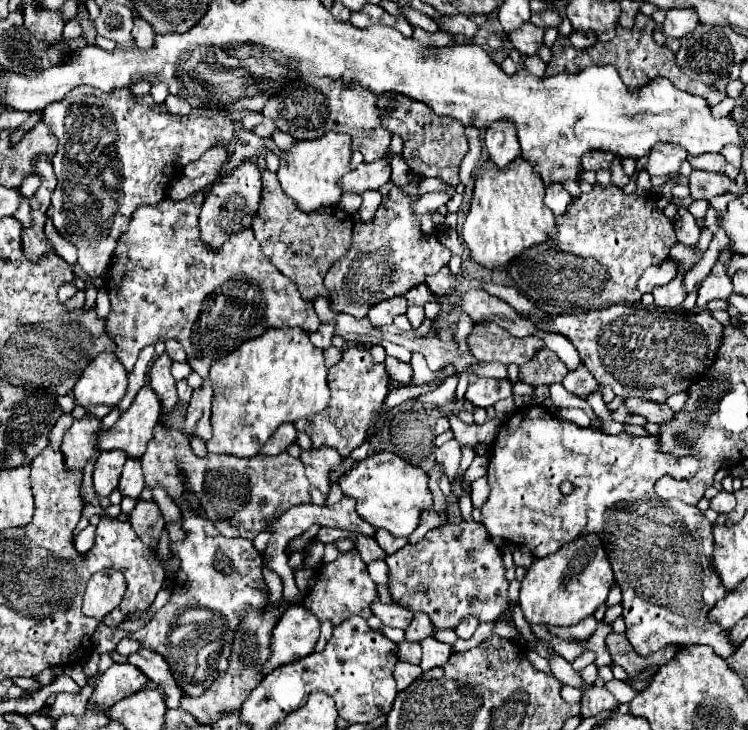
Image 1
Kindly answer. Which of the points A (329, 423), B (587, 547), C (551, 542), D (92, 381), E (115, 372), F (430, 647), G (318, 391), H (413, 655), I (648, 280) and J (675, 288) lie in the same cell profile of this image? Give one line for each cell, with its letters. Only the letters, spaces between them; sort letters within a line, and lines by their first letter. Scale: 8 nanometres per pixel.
A
B
C
D E
F
G
H
I
J

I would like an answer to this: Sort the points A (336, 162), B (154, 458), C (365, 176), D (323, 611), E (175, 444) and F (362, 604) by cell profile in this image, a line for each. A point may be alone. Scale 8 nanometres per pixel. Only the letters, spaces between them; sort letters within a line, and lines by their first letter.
A
B E
C
D F

